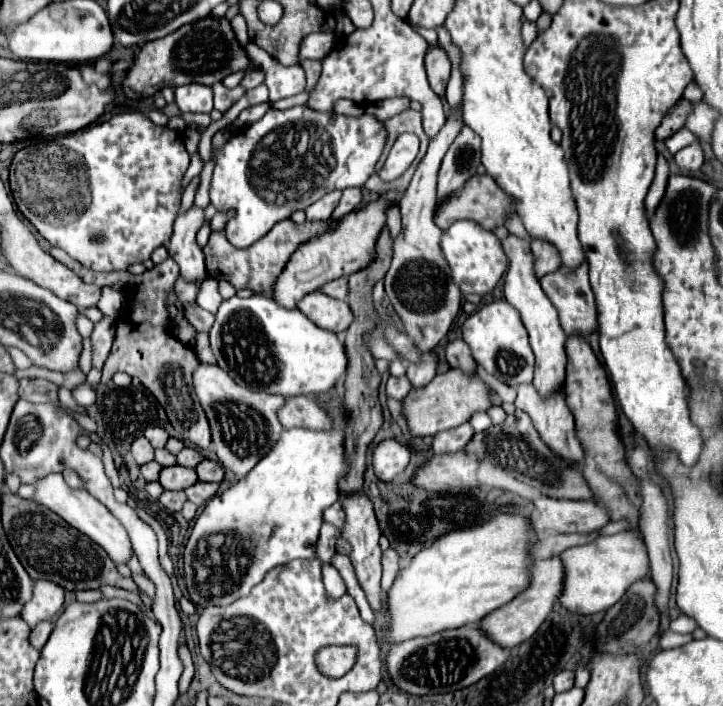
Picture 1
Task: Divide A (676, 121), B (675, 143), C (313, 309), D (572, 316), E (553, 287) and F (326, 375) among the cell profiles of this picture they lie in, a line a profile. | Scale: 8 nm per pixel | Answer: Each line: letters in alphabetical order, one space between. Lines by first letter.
A
B
C
D E
F

